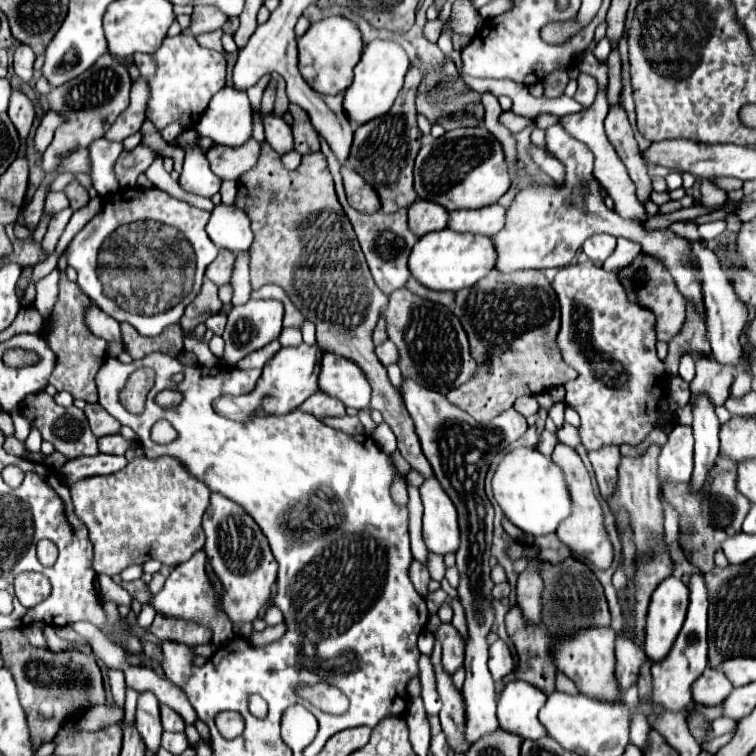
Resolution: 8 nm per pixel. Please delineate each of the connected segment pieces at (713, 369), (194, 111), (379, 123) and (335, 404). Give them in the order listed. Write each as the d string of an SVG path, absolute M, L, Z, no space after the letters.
M695 356L695 378L691 382L691 392L707 392L715 406L721 406L730 393L733 383L733 366L721 366L713 362L713 356Z
M181 32L175 38L167 36L157 52L135 54L133 60L141 78L149 84L147 120L151 120L159 130L173 122L181 124L185 130L193 128L213 94L225 86L225 56L199 46L189 32Z
M409 68L405 76L405 86L393 104L393 108L399 110L389 112L383 118L375 118L355 130L349 154L349 166L357 170L357 174L361 174L377 190L383 212L407 208L417 200L417 194L413 190L413 164L421 148L421 130L417 126L417 110L415 110L415 94L419 82L421 72L417 68Z
M315 392L309 400L301 404L301 412L315 416L317 420L339 418L345 414L345 406L337 398L329 398L323 392Z

